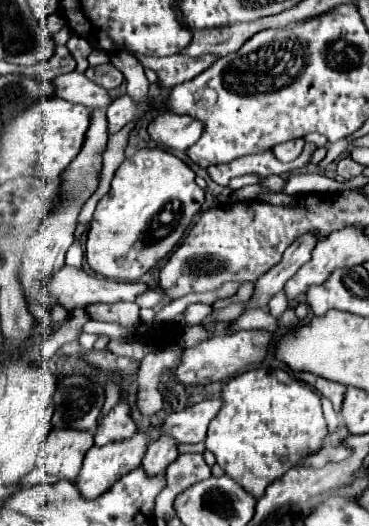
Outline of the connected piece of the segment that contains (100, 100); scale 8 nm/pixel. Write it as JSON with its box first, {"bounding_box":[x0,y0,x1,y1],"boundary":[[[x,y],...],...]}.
{"bounding_box":[52,71,112,109],"boundary":[[[76,71],[60,75],[52,81],[56,85],[56,95],[70,103],[82,103],[88,109],[106,109],[112,103],[112,95],[92,83],[86,75]]]}

